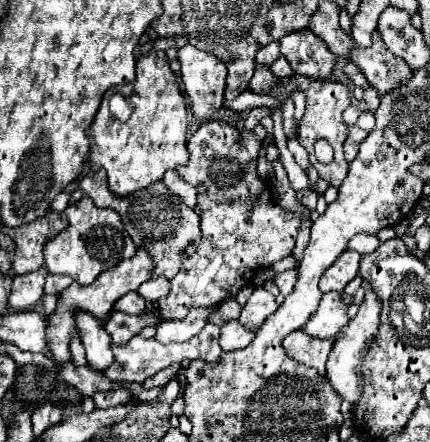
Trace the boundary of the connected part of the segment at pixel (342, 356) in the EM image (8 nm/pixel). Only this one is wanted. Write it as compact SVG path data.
M368 291L364 301L360 303L358 315L340 331L340 335L334 341L332 353L328 357L326 363L326 379L330 381L332 389L348 403L358 403L360 399L360 359L364 359L364 351L368 347L368 343L378 335L378 327L380 327L380 307L382 301L378 299L378 295L374 291Z

